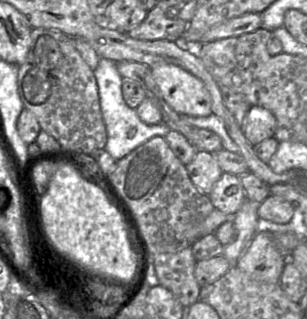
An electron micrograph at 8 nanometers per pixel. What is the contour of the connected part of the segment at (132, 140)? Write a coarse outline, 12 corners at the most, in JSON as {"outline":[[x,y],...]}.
{"outline":[[100,58],[94,75],[108,135],[104,149],[120,160],[164,122],[145,124],[122,95],[116,63]]}

